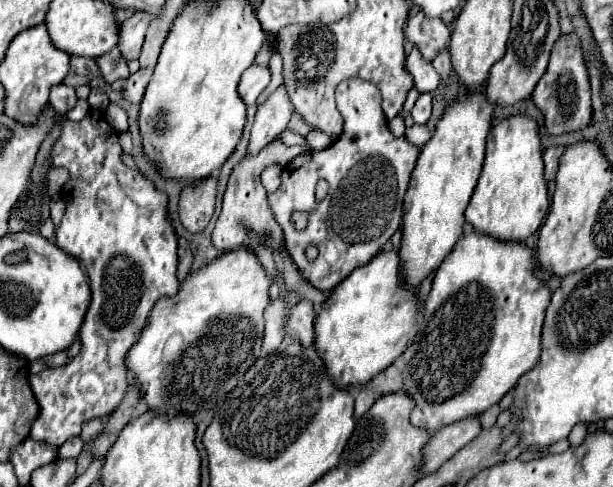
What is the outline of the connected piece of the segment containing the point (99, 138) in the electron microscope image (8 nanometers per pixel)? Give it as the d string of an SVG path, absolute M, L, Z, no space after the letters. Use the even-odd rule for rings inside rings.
M90 109L88 115L78 123L64 119L60 125L60 137L50 149L50 165L54 169L64 167L70 179L62 187L66 211L56 233L56 245L82 261L82 267L86 269L90 279L92 301L80 327L80 353L66 367L48 367L44 373L30 375L30 387L40 407L40 417L34 421L30 437L54 447L60 447L68 439L80 435L82 423L96 417L106 417L116 411L128 389L126 357L118 355L122 351L126 353L136 343L142 329L146 327L154 303L160 297L176 295L176 291L180 289L176 277L176 233L172 223L168 221L168 195L158 191L150 179L124 165L118 139L120 133L104 121L104 113L100 109ZM124 327L134 329L132 341L124 341Z

